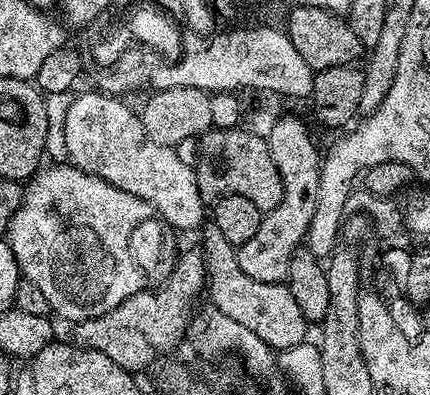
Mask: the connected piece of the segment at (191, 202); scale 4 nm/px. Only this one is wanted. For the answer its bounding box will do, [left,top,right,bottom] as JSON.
[65,91,205,229]

